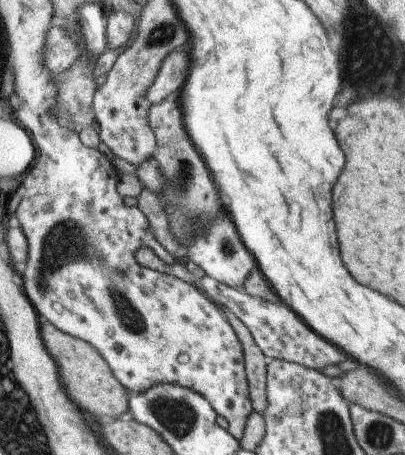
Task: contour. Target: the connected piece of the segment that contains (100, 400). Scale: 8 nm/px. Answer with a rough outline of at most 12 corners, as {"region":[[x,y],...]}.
{"region":[[47,321],[41,337],[71,401],[120,418],[127,390],[93,345]]}

